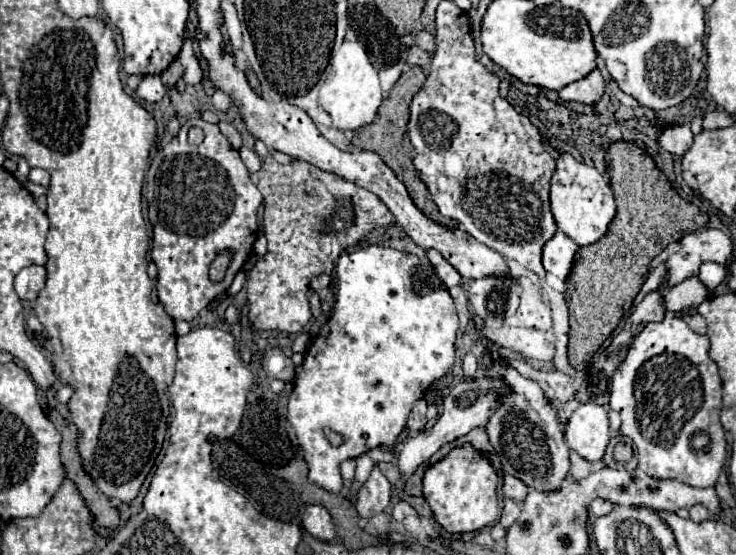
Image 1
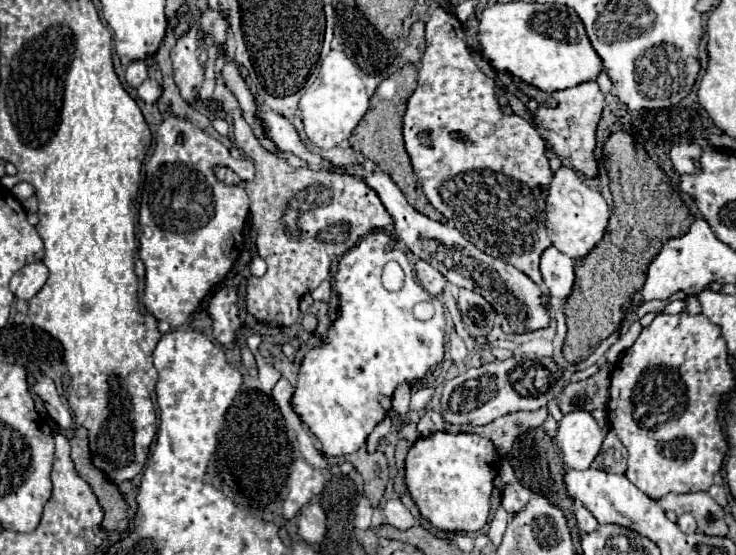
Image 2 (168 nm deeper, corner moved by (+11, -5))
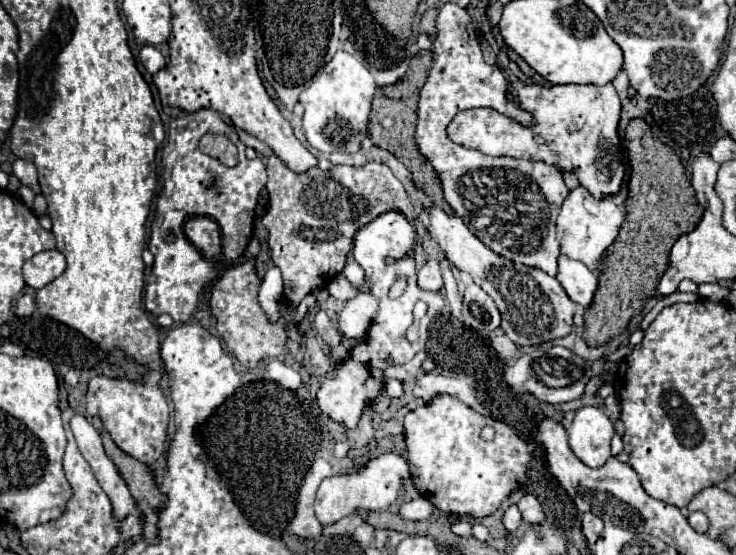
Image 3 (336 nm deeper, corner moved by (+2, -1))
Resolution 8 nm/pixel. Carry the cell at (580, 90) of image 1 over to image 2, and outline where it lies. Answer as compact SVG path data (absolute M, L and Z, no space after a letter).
M584 82L574 88L556 90L556 106L542 110L542 120L534 120L540 136L548 142L550 150L562 160L562 166L568 166L576 172L582 172L588 178L598 176L598 162L594 156L596 148L596 126L604 110L604 94L596 82Z

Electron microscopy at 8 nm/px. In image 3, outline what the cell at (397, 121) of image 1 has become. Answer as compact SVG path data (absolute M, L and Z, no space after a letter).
M419 52L415 58L411 58L409 62L409 70L403 80L391 84L391 86L383 86L377 90L375 100L373 100L373 110L369 114L369 136L373 140L375 146L379 146L381 150L391 152L399 162L403 162L409 172L413 182L425 190L425 196L439 208L443 208L447 214L453 214L451 206L445 202L443 198L443 190L441 190L441 182L437 178L437 172L433 170L433 166L425 160L425 156L419 152L417 144L415 144L415 124L417 124L417 102L419 102L419 90L425 84L425 78L431 70L431 52Z

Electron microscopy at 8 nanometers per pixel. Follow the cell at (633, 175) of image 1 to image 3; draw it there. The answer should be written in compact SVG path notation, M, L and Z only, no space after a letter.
M637 118L629 122L625 130L625 146L631 166L627 218L619 230L617 242L609 246L601 260L603 268L599 272L599 286L593 302L585 310L583 340L593 348L627 330L631 318L637 316L647 300L655 296L657 282L669 264L671 246L681 234L691 232L703 216L703 208L699 210L681 160L669 146L653 138L645 120Z

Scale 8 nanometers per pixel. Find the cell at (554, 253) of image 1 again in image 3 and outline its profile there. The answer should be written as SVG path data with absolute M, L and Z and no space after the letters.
M561 254L559 256L559 272L557 272L559 284L565 288L567 296L581 304L589 306L593 292L597 288L597 274L593 274L585 264Z

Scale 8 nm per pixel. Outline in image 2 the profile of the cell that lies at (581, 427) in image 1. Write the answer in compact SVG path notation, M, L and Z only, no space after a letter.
M578 410L566 414L556 432L556 444L562 450L564 464L572 470L586 470L600 452L604 434L590 412Z

